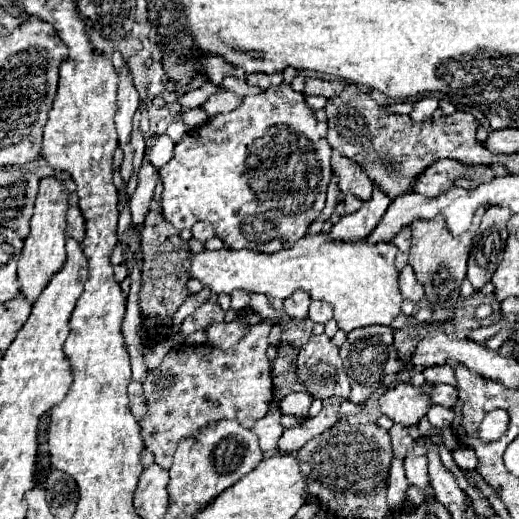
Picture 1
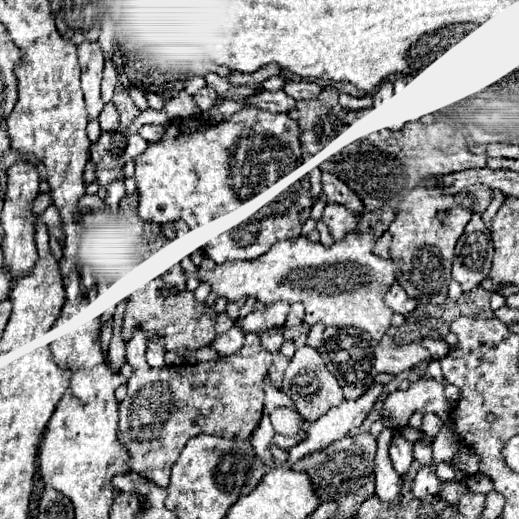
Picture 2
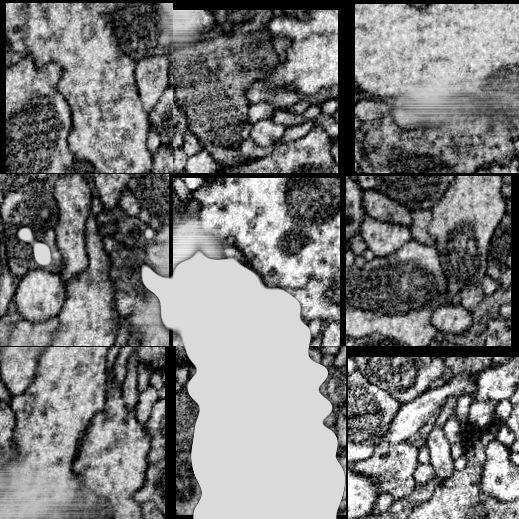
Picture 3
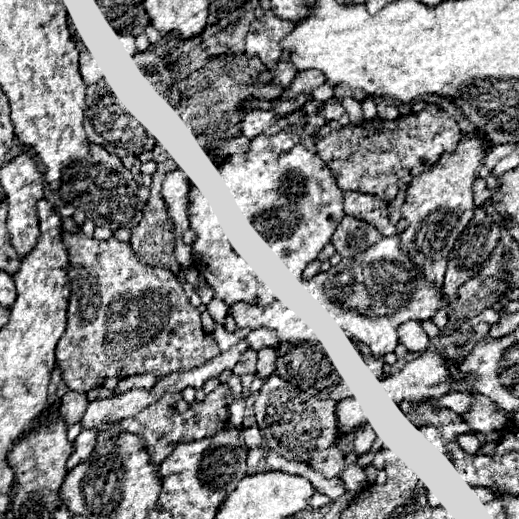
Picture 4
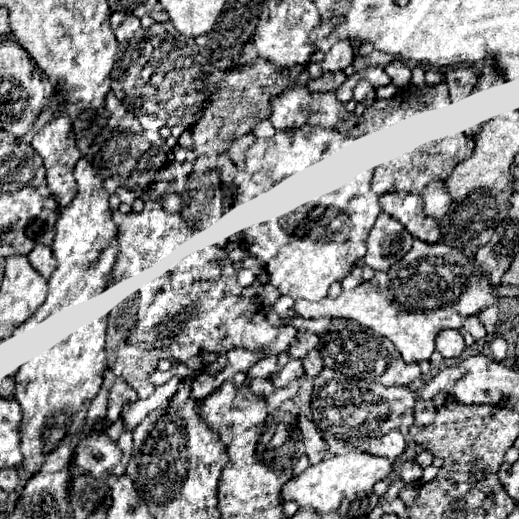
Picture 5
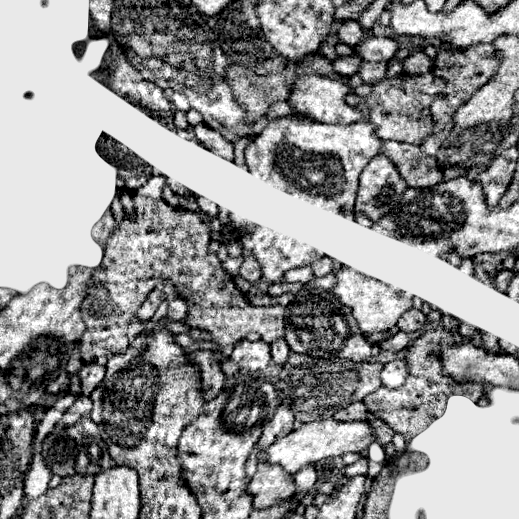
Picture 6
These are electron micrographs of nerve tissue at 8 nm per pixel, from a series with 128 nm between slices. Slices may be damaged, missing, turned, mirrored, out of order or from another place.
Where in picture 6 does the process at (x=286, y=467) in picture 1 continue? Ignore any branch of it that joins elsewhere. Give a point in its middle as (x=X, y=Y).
(x=315, y=441)

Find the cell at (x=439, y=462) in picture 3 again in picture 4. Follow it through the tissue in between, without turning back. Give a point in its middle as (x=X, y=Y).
(x=366, y=436)

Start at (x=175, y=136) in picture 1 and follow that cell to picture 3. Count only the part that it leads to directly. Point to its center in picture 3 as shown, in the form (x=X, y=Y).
(x=204, y=166)

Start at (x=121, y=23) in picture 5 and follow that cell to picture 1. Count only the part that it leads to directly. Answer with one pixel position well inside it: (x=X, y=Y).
(x=128, y=97)

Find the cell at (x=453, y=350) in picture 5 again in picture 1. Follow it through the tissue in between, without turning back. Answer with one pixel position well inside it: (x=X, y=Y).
(x=412, y=289)

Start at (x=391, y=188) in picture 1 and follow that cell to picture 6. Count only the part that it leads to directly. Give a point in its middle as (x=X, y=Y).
(x=400, y=106)

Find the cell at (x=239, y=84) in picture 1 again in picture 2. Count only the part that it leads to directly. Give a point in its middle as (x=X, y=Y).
(x=225, y=89)

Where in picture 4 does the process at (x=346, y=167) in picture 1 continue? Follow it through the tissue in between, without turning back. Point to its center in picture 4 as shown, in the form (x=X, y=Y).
(x=372, y=208)

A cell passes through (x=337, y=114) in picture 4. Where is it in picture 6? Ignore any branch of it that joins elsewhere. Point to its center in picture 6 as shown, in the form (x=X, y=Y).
(x=372, y=72)

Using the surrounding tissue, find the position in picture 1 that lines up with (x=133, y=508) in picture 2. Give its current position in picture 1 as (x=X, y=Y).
(x=141, y=489)

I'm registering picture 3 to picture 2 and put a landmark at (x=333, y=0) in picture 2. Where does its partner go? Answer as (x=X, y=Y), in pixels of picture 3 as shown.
(x=390, y=18)

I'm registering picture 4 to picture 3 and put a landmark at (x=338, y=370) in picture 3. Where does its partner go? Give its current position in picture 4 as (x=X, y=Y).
(x=264, y=388)

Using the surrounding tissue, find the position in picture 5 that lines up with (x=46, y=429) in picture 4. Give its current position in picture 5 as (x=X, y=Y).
(x=97, y=417)

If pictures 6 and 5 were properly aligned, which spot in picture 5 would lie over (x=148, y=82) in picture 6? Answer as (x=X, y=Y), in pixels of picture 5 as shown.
(x=147, y=124)

